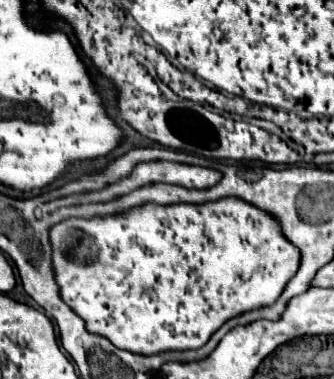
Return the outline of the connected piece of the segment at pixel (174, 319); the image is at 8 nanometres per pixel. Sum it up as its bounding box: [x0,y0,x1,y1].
[52,197,300,355]

